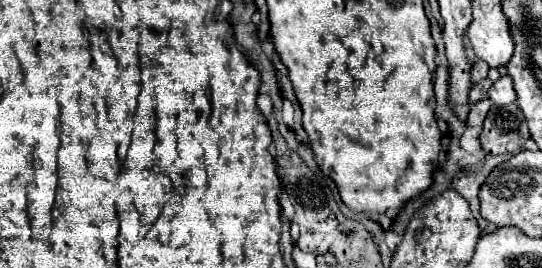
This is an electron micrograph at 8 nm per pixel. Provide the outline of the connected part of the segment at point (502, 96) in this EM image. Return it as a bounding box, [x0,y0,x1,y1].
[488,76,516,106]

